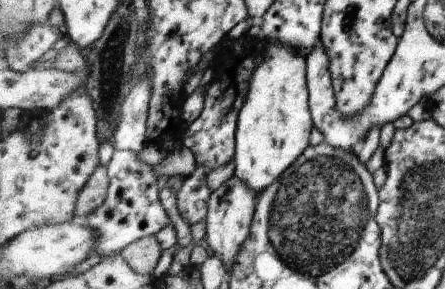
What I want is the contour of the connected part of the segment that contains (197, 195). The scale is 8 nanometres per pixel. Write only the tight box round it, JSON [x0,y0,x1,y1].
[176,164,214,226]

